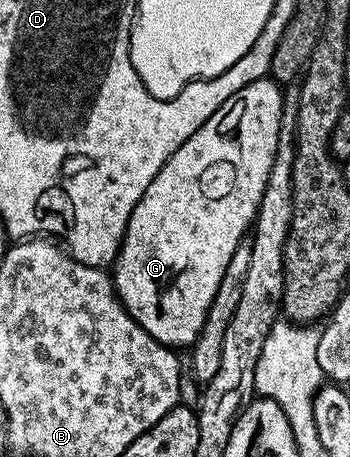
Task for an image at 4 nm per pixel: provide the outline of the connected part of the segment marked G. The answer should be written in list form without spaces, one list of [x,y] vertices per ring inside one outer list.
[[[265,77],[246,85],[242,89],[238,89],[238,93],[231,95],[204,122],[202,129],[198,129],[198,133],[194,133],[194,137],[190,137],[185,141],[164,162],[162,169],[154,177],[154,181],[150,181],[146,193],[142,193],[138,205],[133,209],[128,227],[124,231],[124,242],[120,245],[120,251],[116,255],[115,263],[111,264],[110,267],[112,284],[116,287],[116,296],[119,297],[121,305],[130,313],[130,317],[134,317],[134,321],[138,321],[138,325],[142,325],[142,329],[146,329],[146,333],[150,333],[150,337],[154,337],[154,341],[164,344],[165,347],[173,349],[181,349],[180,347],[184,347],[182,349],[191,348],[193,341],[202,333],[202,325],[206,321],[210,301],[214,301],[214,293],[218,293],[222,273],[226,273],[226,265],[230,265],[230,257],[234,257],[234,249],[238,249],[241,239],[245,238],[246,232],[253,226],[256,210],[262,201],[264,186],[272,168],[272,162],[276,159],[276,146],[280,136],[280,122],[282,121],[283,112],[284,97],[282,87],[275,79]]]

